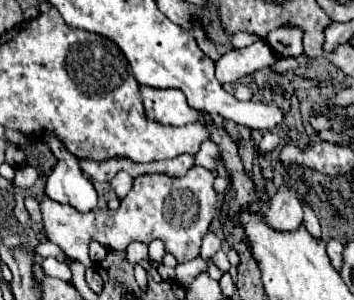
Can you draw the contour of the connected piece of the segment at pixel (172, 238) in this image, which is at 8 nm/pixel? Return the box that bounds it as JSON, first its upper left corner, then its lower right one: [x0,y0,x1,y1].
[40,166,216,266]

